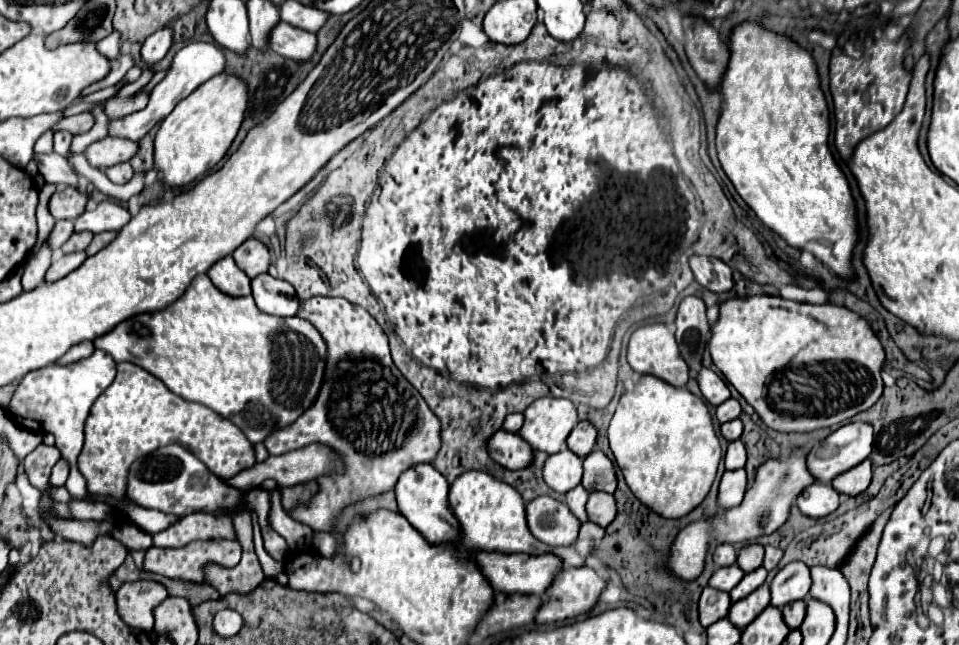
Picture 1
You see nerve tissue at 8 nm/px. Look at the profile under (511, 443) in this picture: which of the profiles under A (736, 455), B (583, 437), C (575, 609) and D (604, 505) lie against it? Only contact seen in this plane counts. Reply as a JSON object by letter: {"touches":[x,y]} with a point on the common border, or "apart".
{"A":"apart","B":"apart","C":"apart","D":"apart"}

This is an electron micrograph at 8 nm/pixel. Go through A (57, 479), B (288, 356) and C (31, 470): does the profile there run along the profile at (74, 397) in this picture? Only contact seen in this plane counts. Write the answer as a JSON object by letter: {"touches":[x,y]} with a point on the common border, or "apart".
{"A":{"touches":[68,470]},"B":{"touches":[108,353]},"C":{"touches":[58,451]}}

